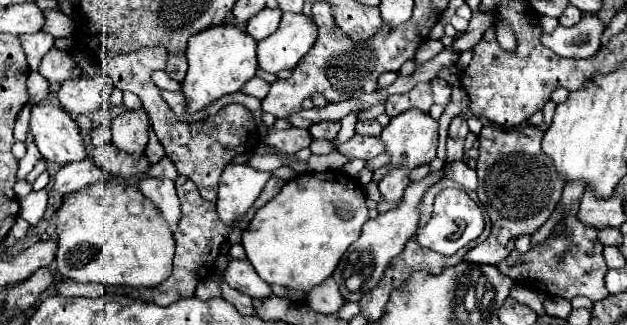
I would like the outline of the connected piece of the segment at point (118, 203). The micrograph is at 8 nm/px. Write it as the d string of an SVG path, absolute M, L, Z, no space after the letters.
M117 180L97 182L75 194L63 198L57 208L57 272L63 278L73 278L77 282L99 282L111 286L157 286L171 276L173 262L173 234L169 224L155 208L155 204L145 198L137 186L129 186Z

